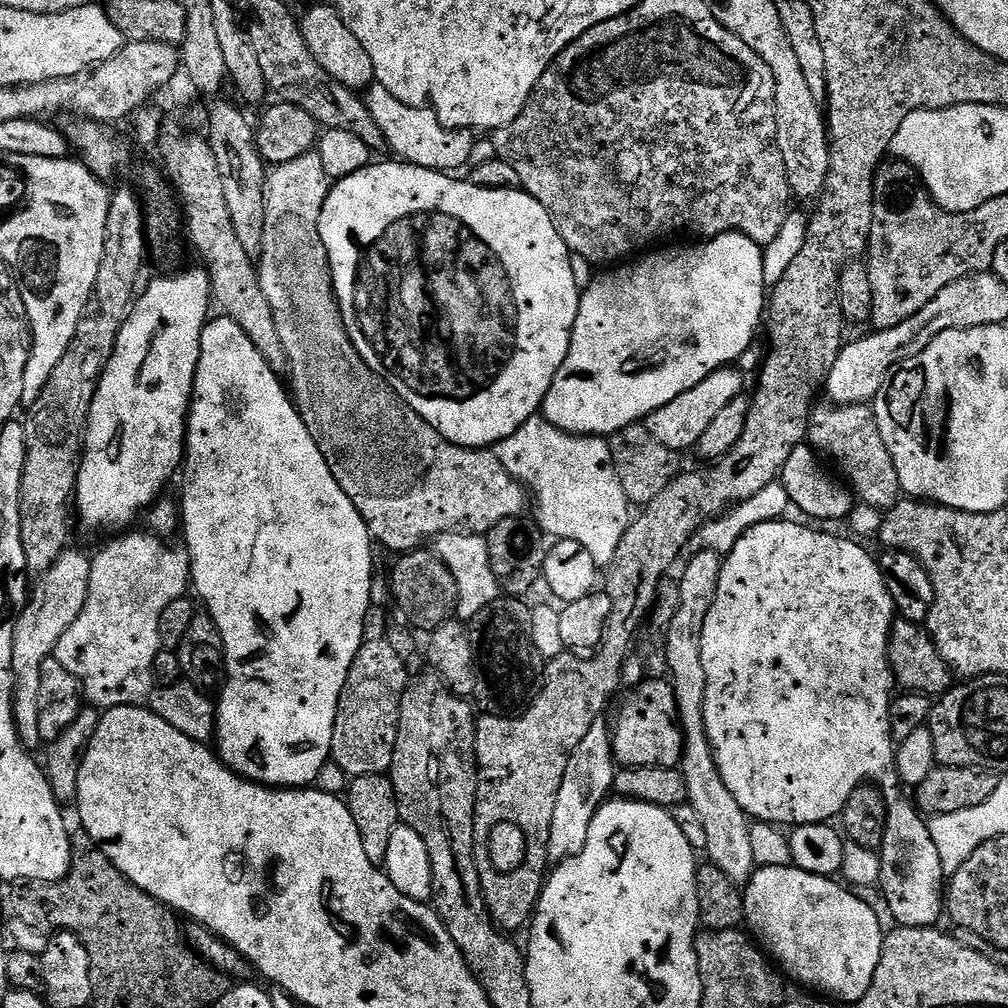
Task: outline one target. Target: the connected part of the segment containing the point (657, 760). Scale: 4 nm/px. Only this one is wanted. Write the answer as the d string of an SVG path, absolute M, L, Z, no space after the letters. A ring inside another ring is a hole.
M645 679L635 689L636 697L624 708L620 725L614 728L614 751L623 767L666 766L675 768L684 754L684 730L680 726L678 702L667 679Z

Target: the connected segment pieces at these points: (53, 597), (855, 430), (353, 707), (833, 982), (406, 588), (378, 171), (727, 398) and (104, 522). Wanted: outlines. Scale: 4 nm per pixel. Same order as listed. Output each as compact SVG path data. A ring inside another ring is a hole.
M69 550L61 554L56 565L49 572L43 573L44 585L40 593L33 595L28 607L19 613L16 621L14 640L13 669L16 674L14 693L14 711L16 713L16 731L24 747L36 750L42 744L40 739L40 667L55 653L58 642L68 627L82 614L88 601L90 576L93 561L84 552Z
M865 404L815 407L808 425L809 445L828 454L844 472L859 501L887 512L902 498L898 472L878 428L875 409Z
M385 638L365 639L358 650L340 699L332 743L332 760L350 778L382 776L391 769L400 733L400 711L410 683L407 666Z
M795 866L757 867L743 889L744 924L789 977L797 976L813 993L833 996L852 1006L874 982L886 928L880 925L879 914L860 897L863 895L836 882Z
M413 550L401 555L397 560L400 561L392 568L392 596L396 599L395 607L404 612L412 628L435 630L442 627L446 621L453 619L456 616L456 606L460 602L460 591L454 574L442 562L442 558L432 550Z
M373 162L358 170L358 174L350 174L350 178L335 181L328 192L320 233L330 258L336 298L345 311L344 321L348 329L355 329L356 324L360 327L360 332L352 332L352 341L370 370L379 374L427 424L442 434L442 438L459 448L488 450L510 438L514 430L521 428L531 416L543 409L546 394L555 382L562 362L566 362L582 291L574 280L573 253L568 251L546 206L542 206L542 202L534 199L529 192L520 188L483 188L472 183L471 179L455 180L455 175L437 172L435 168L420 168L407 162L395 163Z
M735 367L719 368L714 374L710 374L698 386L683 392L674 402L654 410L648 415L646 427L658 442L670 446L677 452L683 453L683 448L695 449L696 444L702 438L702 433L718 418L721 410L726 410L726 406L734 398L738 398L745 391L744 380L736 373Z
M203 267L196 268L193 272L186 272L182 276L164 276L152 285L145 287L139 293L136 304L132 308L130 318L122 326L118 334L116 349L110 363L101 376L101 384L95 394L95 402L89 420L88 434L85 437L84 458L80 464L79 482L76 484L76 507L78 520L88 528L101 528L110 534L119 533L133 527L136 519L143 517L157 500L165 495L164 487L172 480L172 475L181 471L186 459L186 433L188 431L188 410L192 406L192 387L196 385L196 372L200 368L200 343L204 334L204 325L210 319L208 303L213 303L212 276Z

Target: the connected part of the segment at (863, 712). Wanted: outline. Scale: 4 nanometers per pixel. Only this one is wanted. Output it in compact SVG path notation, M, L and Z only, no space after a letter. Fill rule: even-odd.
M789 518L762 522L742 538L726 553L722 560L722 574L718 578L718 594L714 598L714 606L710 610L707 624L702 632L702 666L706 669L706 702L704 717L706 718L706 734L712 743L716 755L716 765L722 774L731 793L742 810L748 813L753 821L775 826L799 826L802 824L823 824L832 822L843 813L846 802L854 790L862 784L873 783L884 793L888 803L890 817L890 836L896 839L896 853L892 856L892 872L881 871L879 887L884 888L884 900L892 911L895 923L902 928L931 928L939 925L940 915L946 912L946 870L942 866L942 858L938 854L938 846L934 846L934 838L930 838L928 820L922 815L919 807L911 799L904 797L905 789L896 773L897 745L892 738L892 701L894 699L894 677L888 661L888 646L892 639L892 625L897 619L896 604L890 598L890 590L886 590L884 572L879 566L877 557L871 556L863 543L843 541L842 538L831 537L820 533L816 526L807 528L804 524L795 524Z

